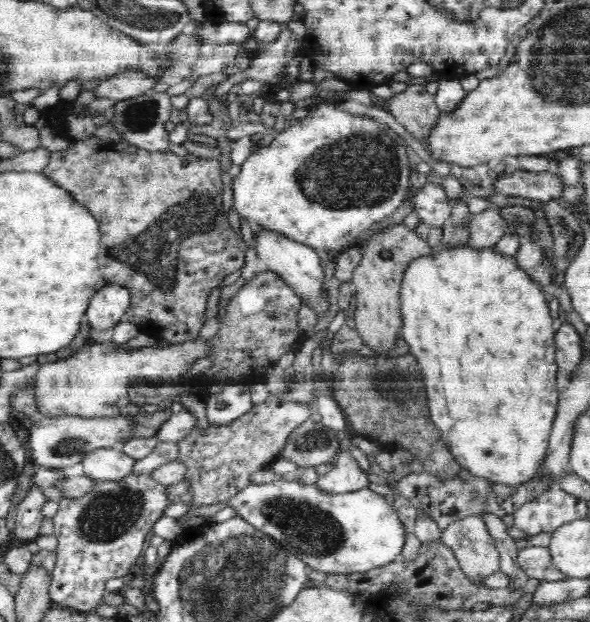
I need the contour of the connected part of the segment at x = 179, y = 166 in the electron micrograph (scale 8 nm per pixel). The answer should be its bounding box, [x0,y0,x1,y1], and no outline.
[42,140,248,344]

